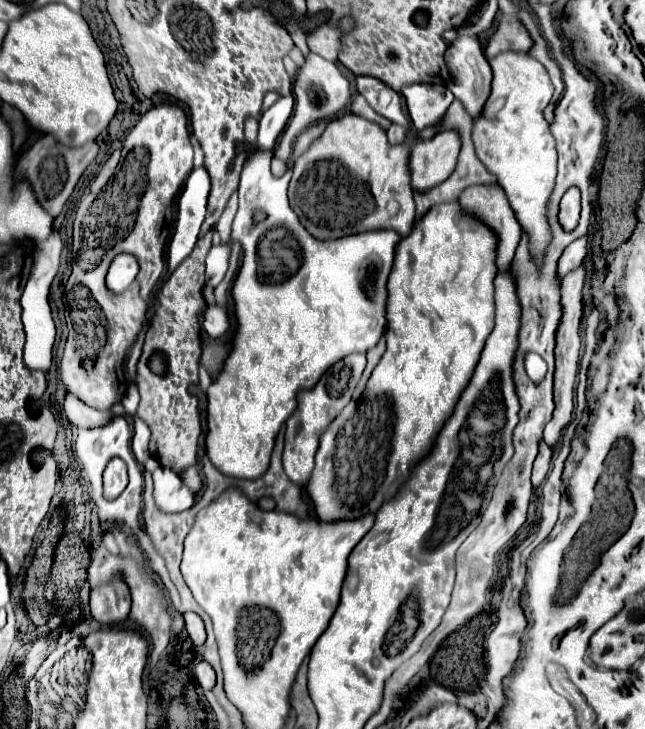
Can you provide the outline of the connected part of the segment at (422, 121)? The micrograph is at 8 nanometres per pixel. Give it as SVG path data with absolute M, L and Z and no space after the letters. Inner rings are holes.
M411 84L402 88L400 94L405 97L413 128L417 132L421 132L423 128L435 126L443 118L443 114L447 112L449 104L455 98L441 84L439 86L437 84Z

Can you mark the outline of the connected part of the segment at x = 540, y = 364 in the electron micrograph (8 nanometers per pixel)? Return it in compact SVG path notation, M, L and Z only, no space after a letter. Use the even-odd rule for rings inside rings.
M527 352L525 354L525 372L533 382L539 382L539 380L543 380L543 376L547 372L547 364L541 360L539 354Z

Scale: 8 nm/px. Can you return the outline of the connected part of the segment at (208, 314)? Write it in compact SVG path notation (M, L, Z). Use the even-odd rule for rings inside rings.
M211 306L205 310L203 316L203 328L211 338L219 338L229 330L229 318L227 318L227 310L219 308L219 306Z

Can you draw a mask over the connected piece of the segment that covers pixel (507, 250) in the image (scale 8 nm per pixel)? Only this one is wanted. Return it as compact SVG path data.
M471 186L461 198L459 206L463 212L473 214L477 220L487 224L497 236L497 270L505 272L513 260L515 248L521 238L521 226L501 186Z

